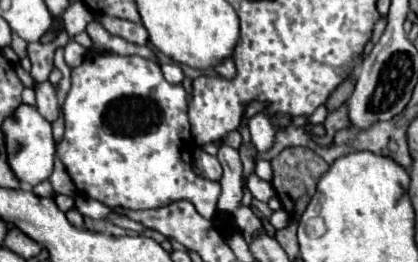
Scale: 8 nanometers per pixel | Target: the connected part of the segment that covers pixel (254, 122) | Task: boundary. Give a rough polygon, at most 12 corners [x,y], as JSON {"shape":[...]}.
{"shape":[[262,112],[248,128],[258,152],[274,146],[276,128]]}

